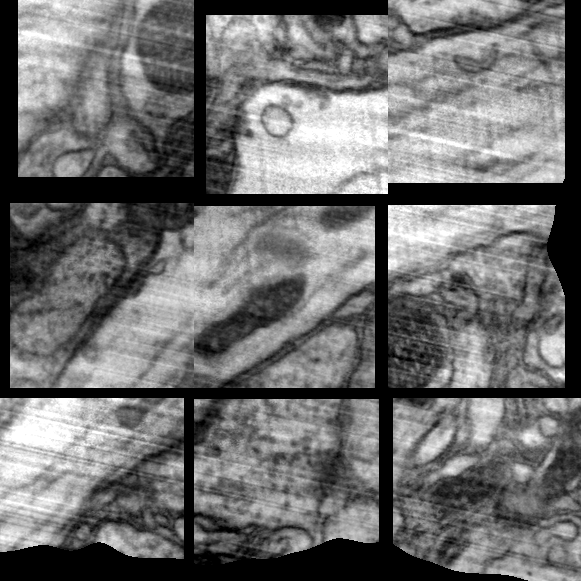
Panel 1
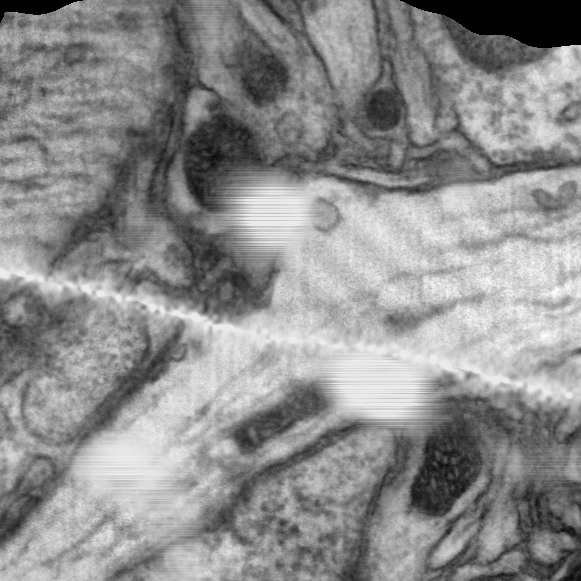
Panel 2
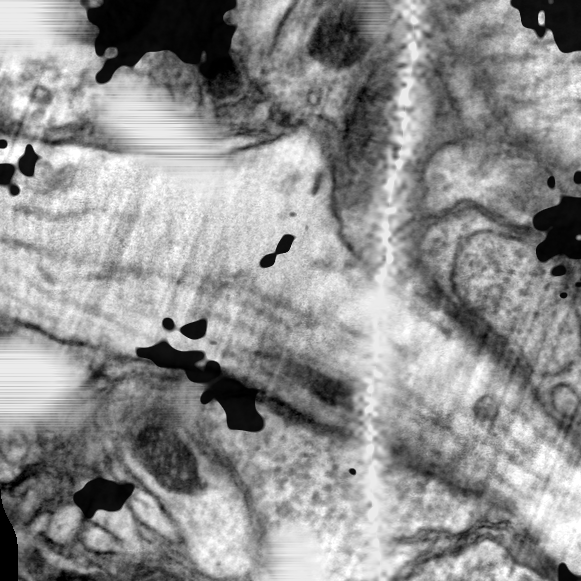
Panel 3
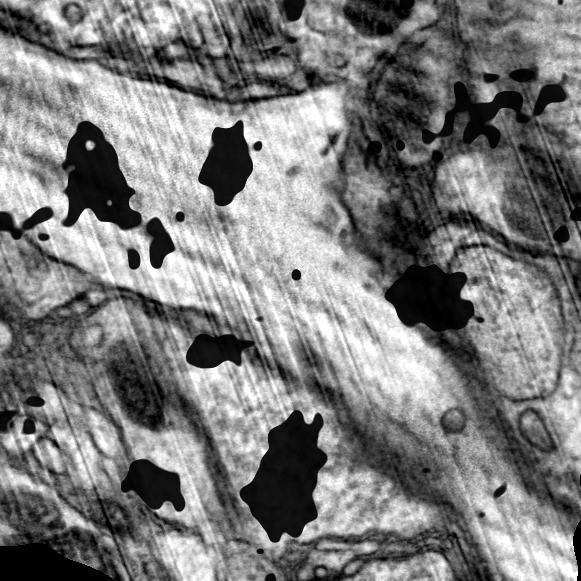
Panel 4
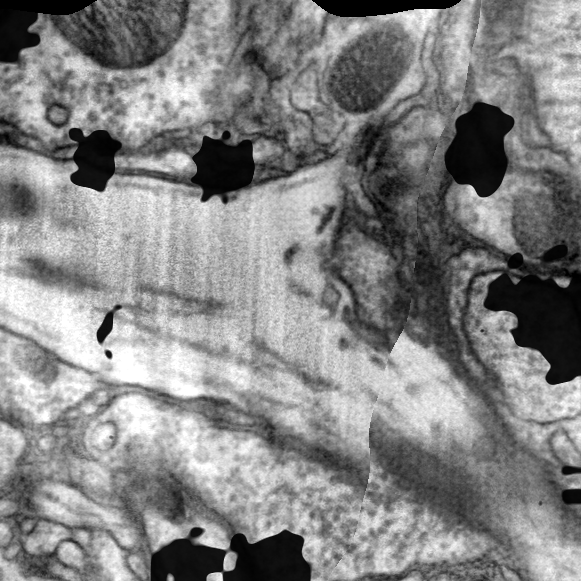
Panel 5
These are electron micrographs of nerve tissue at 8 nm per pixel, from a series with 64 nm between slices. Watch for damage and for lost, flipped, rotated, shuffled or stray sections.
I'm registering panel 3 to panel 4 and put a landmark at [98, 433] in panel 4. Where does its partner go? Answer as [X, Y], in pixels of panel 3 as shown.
[138, 506]

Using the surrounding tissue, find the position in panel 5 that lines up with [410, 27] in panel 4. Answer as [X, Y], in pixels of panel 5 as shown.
[394, 98]

